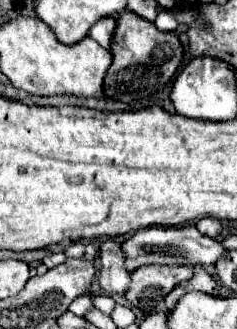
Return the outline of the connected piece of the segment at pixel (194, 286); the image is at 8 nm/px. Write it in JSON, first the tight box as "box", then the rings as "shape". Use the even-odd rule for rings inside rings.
{"box":[165,267,219,309],"shape":[[[195,267],[195,275],[177,285],[167,297],[165,297],[165,307],[167,309],[173,309],[173,305],[179,301],[179,297],[183,297],[185,293],[191,293],[191,291],[201,291],[201,293],[209,293],[209,295],[219,295],[219,285],[217,281],[213,279],[213,275],[209,275],[205,269],[201,267]]]}

